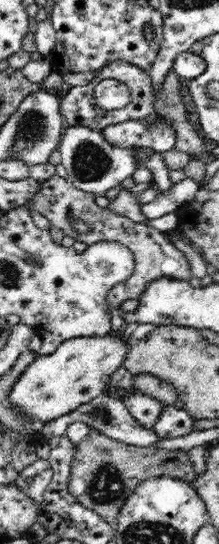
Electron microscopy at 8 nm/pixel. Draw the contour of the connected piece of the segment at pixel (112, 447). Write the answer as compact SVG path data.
M91 429L90 434L77 445L77 454L71 461L69 493L85 508L96 512L105 522L116 522L127 497L145 480L165 476L191 483L195 470L188 452L155 449L153 446L135 448Z

